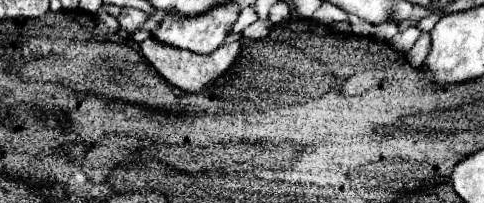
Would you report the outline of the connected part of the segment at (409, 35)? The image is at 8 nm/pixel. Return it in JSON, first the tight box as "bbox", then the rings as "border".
{"bbox":[390,27,420,53],"border":[[[408,27],[408,29],[404,29],[404,31],[398,31],[398,33],[392,37],[390,45],[392,45],[392,49],[394,49],[394,51],[408,53],[408,49],[414,45],[414,41],[418,39],[418,35],[420,35],[420,29]]]}

